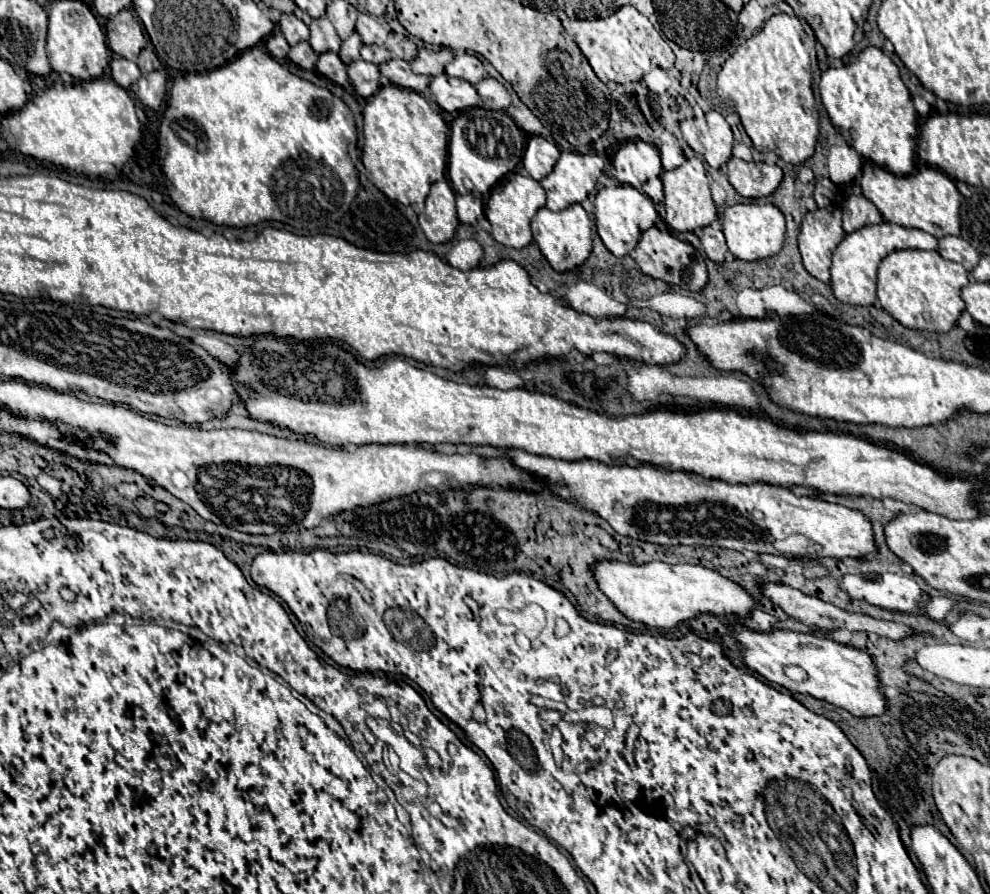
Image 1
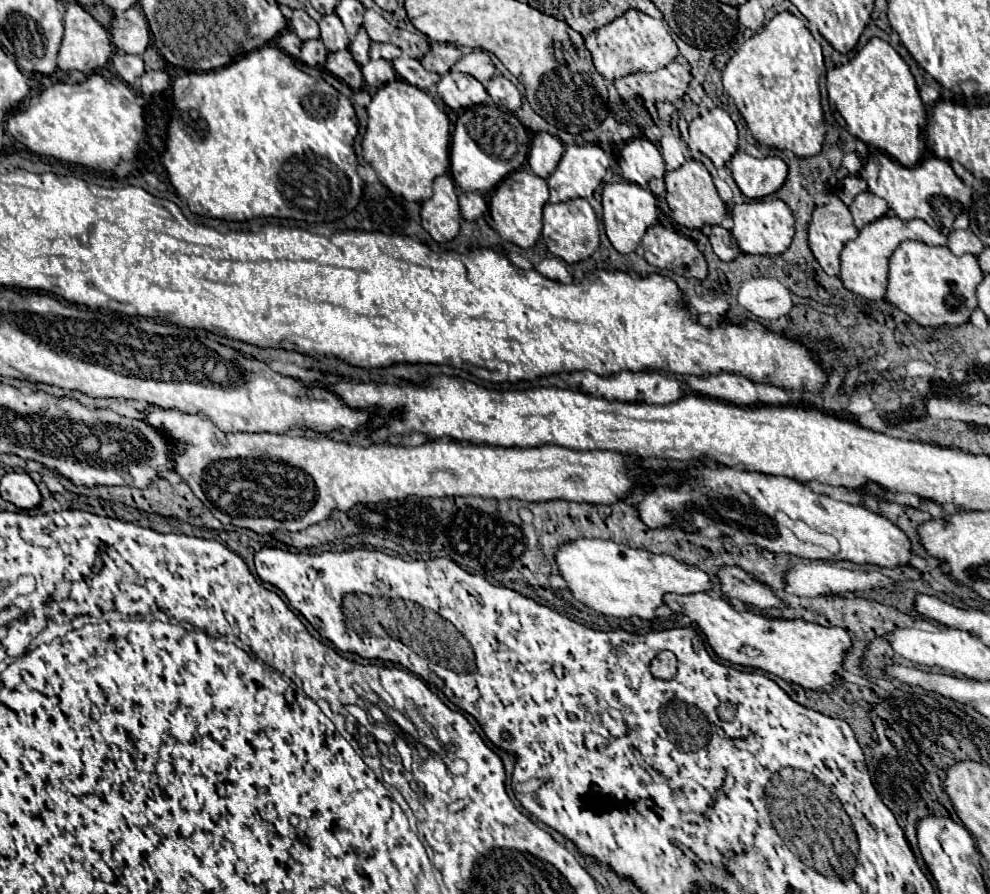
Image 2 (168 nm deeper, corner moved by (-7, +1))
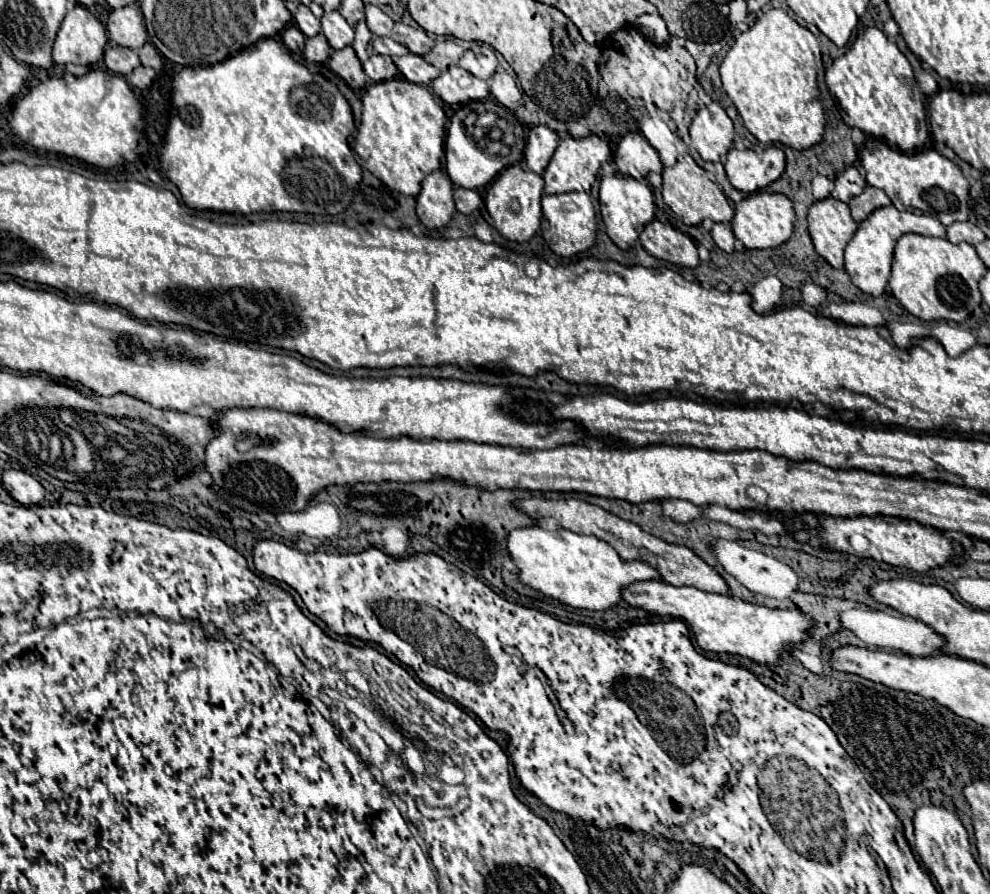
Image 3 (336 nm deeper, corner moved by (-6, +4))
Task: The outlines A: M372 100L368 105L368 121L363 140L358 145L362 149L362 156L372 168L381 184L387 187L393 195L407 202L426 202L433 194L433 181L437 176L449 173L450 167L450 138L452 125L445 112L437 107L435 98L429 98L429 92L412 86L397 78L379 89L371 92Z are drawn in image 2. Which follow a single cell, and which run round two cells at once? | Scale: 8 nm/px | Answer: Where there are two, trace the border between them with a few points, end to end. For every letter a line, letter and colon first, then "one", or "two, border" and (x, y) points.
A: one

